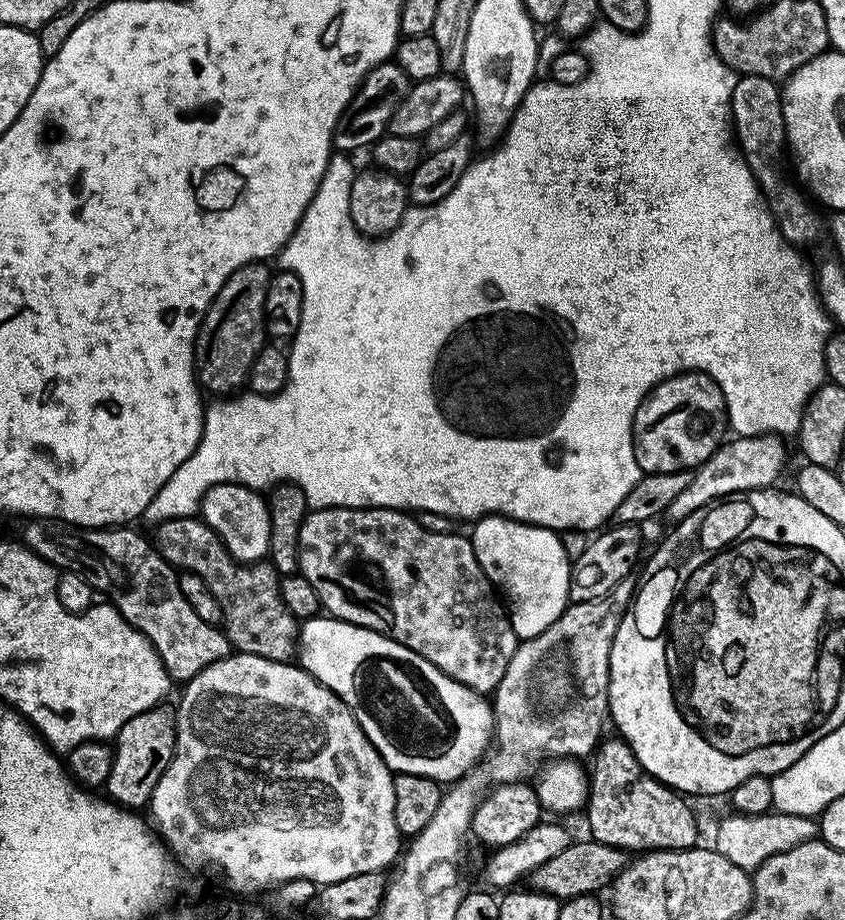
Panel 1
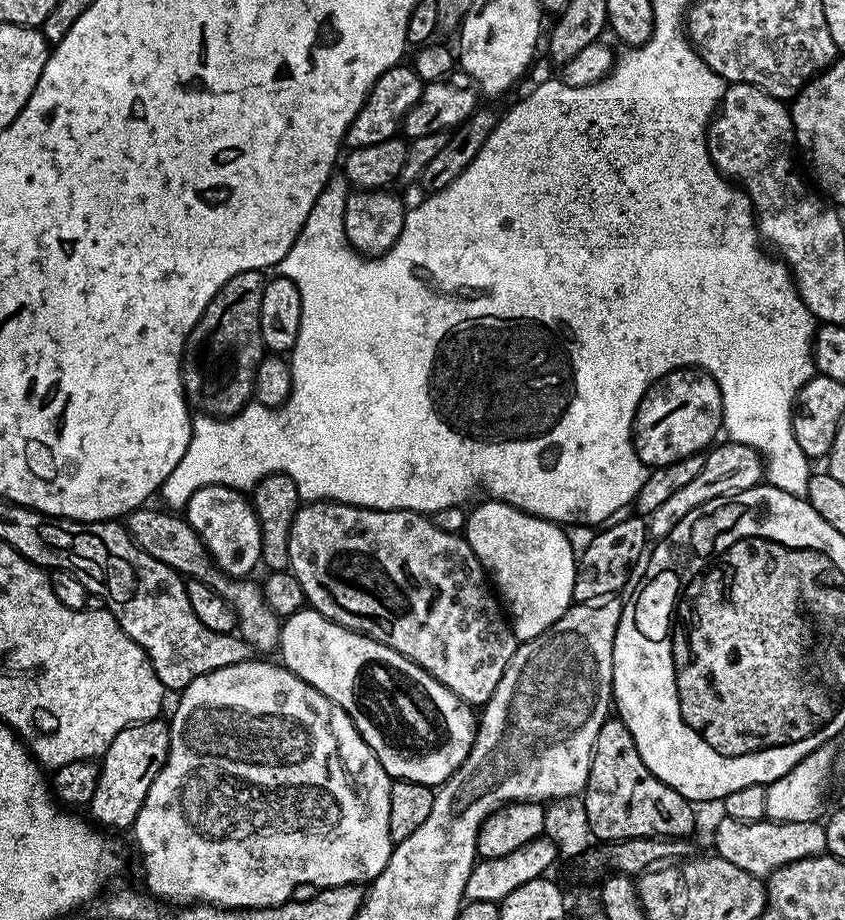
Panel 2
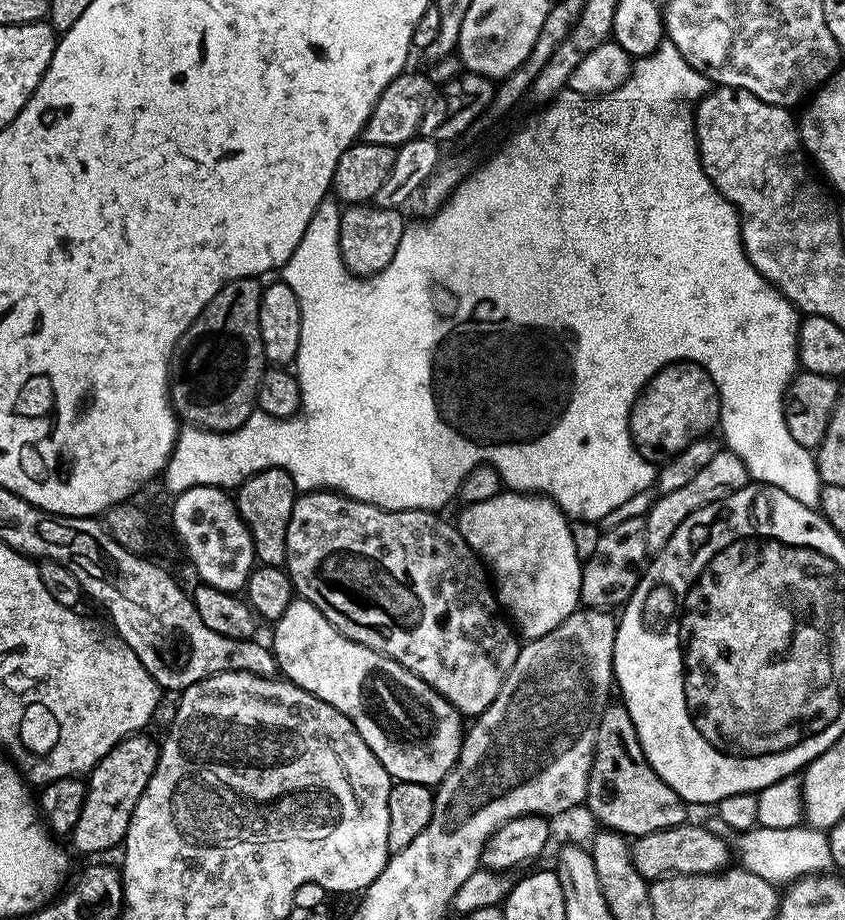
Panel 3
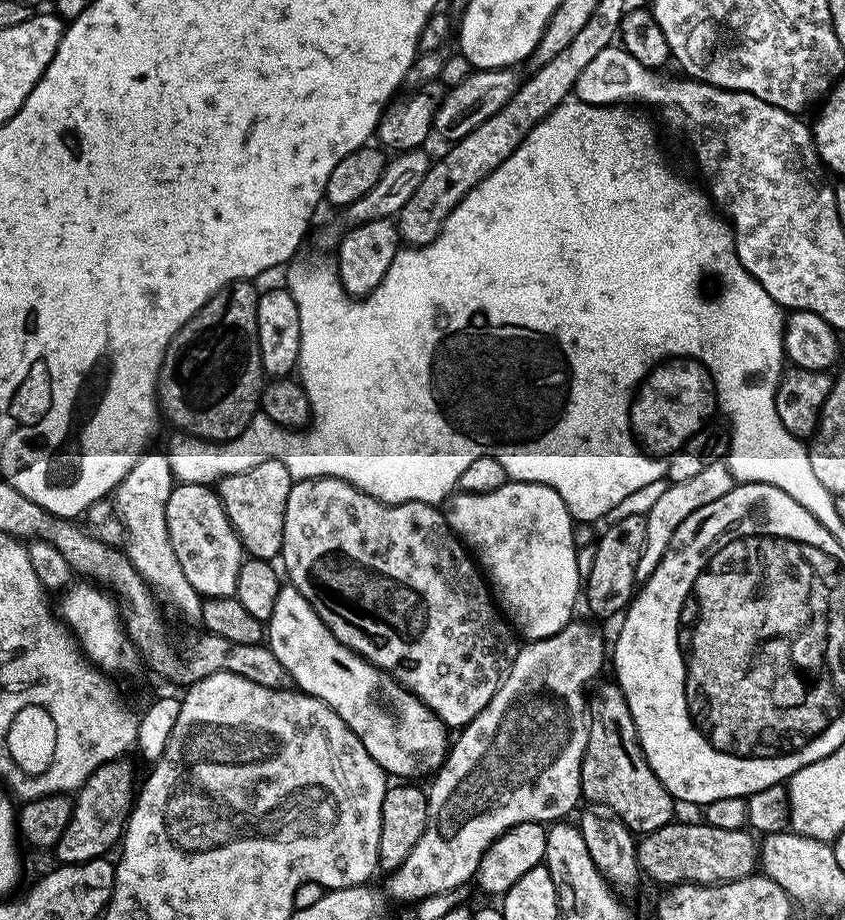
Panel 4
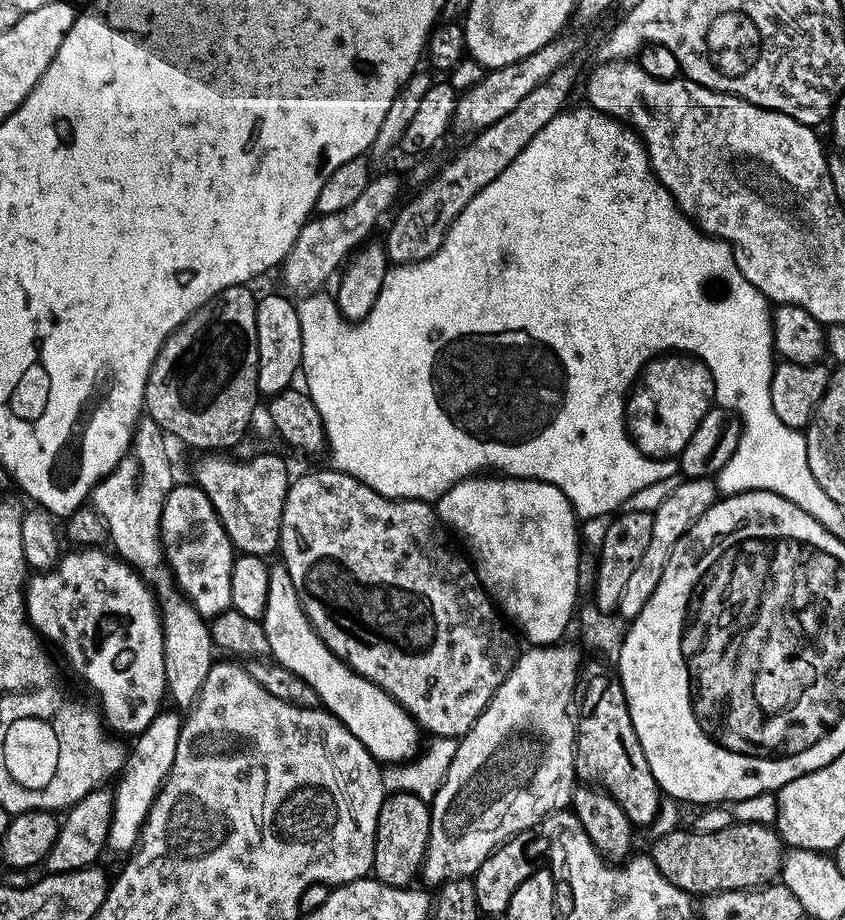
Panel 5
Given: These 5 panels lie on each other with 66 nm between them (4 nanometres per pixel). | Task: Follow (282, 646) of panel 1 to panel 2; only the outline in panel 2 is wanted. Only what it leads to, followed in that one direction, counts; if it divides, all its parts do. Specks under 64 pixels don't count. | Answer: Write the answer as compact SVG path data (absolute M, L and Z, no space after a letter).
M153 506L135 508L126 517L126 527L132 540L150 558L158 558L158 562L166 562L174 571L181 576L193 580L200 580L203 584L208 584L224 599L230 607L236 611L236 623L238 625L238 635L245 644L250 645L257 653L268 654L280 643L281 621L276 617L268 605L264 603L264 593L255 584L252 578L229 578L212 563L212 557L204 548L202 538L191 528L183 515L173 514L171 511L163 510L159 512Z

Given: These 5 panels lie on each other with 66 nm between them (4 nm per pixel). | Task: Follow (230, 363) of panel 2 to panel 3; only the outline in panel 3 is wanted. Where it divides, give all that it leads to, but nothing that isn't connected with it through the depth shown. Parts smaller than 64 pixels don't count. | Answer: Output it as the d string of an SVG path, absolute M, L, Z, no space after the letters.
M243 276L237 280L231 280L226 286L222 286L222 290L218 290L218 294L214 294L214 298L204 307L204 315L193 322L186 330L186 334L182 334L182 338L176 343L176 348L172 351L172 362L170 365L170 379L168 381L168 395L172 402L172 407L179 419L184 424L194 424L197 428L205 428L208 432L233 432L238 426L242 426L246 422L246 418L250 418L250 414L257 411L256 395L258 394L258 386L262 382L262 374L266 370L266 361L264 351L262 350L262 330L258 322L258 310L260 309L260 299L264 293L261 281L254 276Z

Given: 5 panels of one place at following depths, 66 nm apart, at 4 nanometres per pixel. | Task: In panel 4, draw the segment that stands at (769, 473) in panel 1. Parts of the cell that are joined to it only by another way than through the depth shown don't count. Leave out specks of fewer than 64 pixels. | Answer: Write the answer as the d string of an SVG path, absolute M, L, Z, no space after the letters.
M724 460L710 462L710 466L703 468L694 478L689 478L686 482L677 484L669 483L667 490L659 496L658 502L651 506L647 515L644 516L646 522L646 546L642 550L642 558L638 558L638 570L636 571L637 581L643 582L654 574L658 562L662 562L662 554L670 546L670 538L674 538L674 530L694 514L694 510L702 510L706 502L718 502L722 494L730 494L734 487L732 472L728 469Z

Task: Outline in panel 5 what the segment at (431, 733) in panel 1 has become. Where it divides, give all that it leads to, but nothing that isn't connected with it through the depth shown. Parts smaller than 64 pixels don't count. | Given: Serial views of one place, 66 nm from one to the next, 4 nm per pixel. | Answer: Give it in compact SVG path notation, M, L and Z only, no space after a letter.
M280 562L273 563L270 567L270 594L266 594L266 610L262 623L266 630L271 659L277 664L286 666L286 670L294 670L294 674L298 674L302 682L310 682L314 694L318 694L320 704L332 715L338 717L346 726L346 730L350 730L350 734L354 734L354 738L358 738L358 742L362 742L367 752L379 763L404 763L419 754L422 746L422 741L420 742L422 729L416 719L396 699L386 694L386 690L382 690L366 678L357 676L348 665L343 664L330 651L326 642L322 642L322 638L312 629L312 623L308 621L302 610L300 599L294 590L294 581L290 579L290 570L286 570Z

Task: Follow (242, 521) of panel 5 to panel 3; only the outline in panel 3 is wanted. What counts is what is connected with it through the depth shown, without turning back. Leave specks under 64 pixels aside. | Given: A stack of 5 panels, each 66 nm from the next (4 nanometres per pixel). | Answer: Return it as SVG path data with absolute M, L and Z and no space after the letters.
M281 468L262 470L235 489L236 509L250 530L256 559L263 566L278 568L288 559L286 526L290 526L290 514L294 514L294 502L297 495L298 490L294 486L294 478L290 478L290 474L286 474L286 470Z

